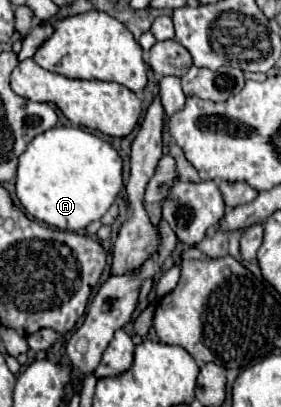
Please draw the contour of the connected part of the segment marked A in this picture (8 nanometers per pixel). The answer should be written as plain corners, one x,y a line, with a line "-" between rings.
52,127
36,135
18,157
18,201
32,217
62,231
78,231
100,219
120,189
122,161
116,149
80,127

